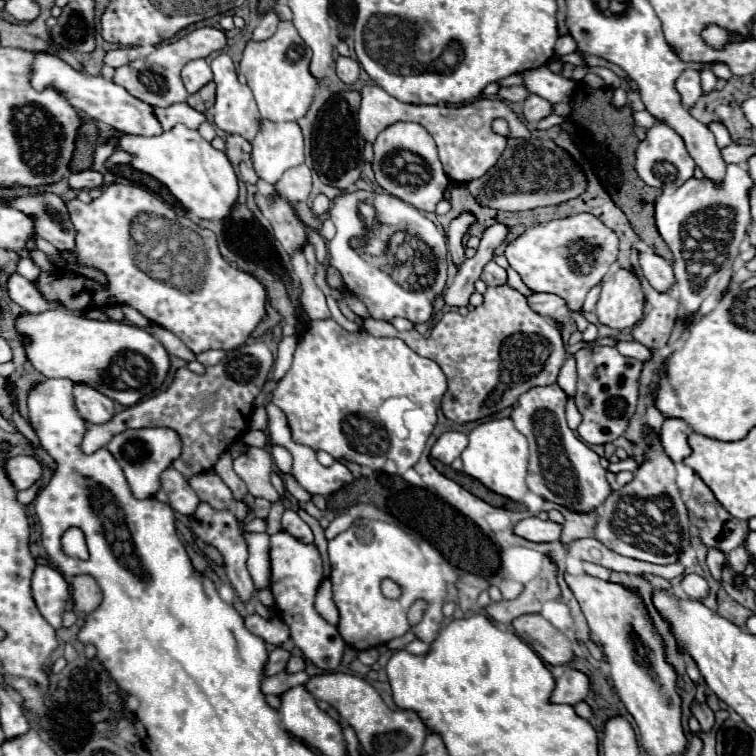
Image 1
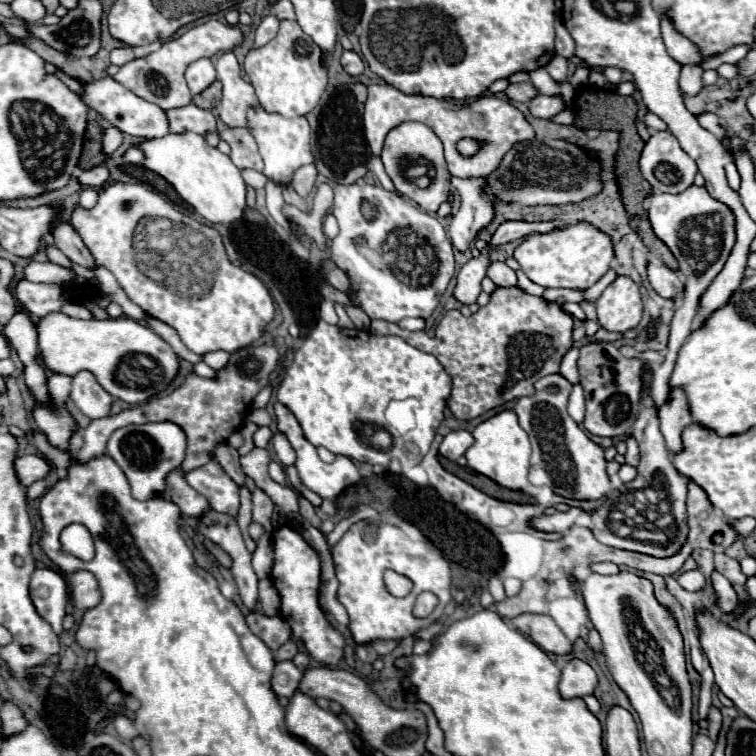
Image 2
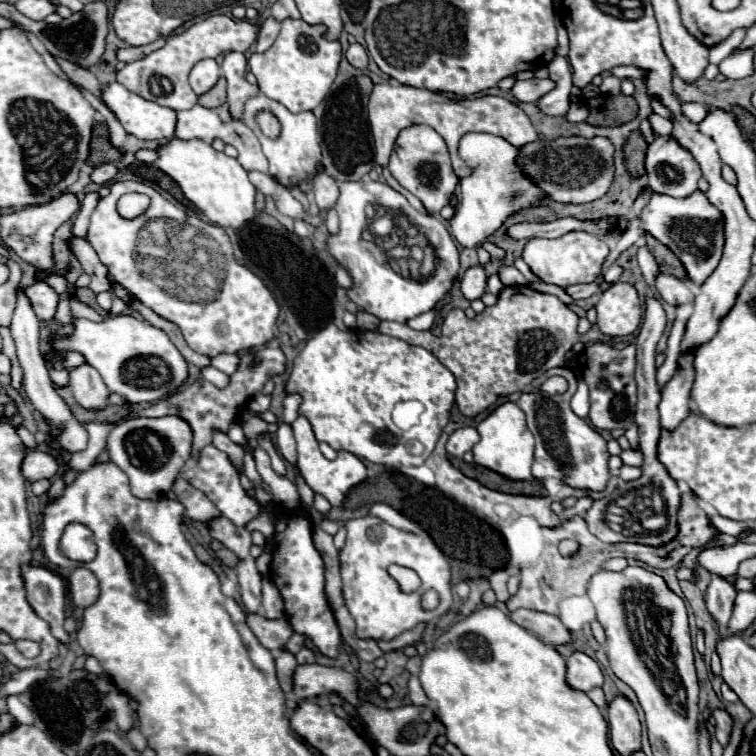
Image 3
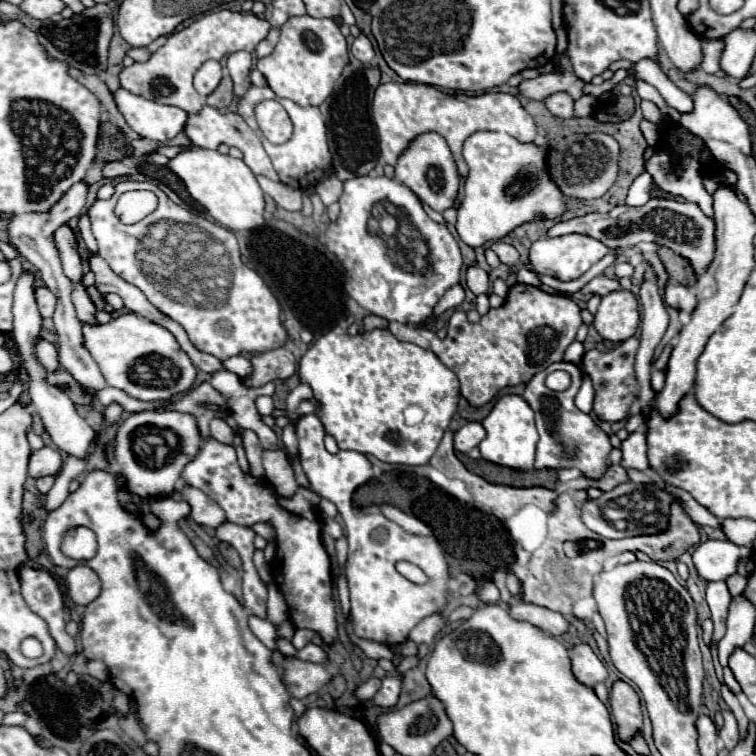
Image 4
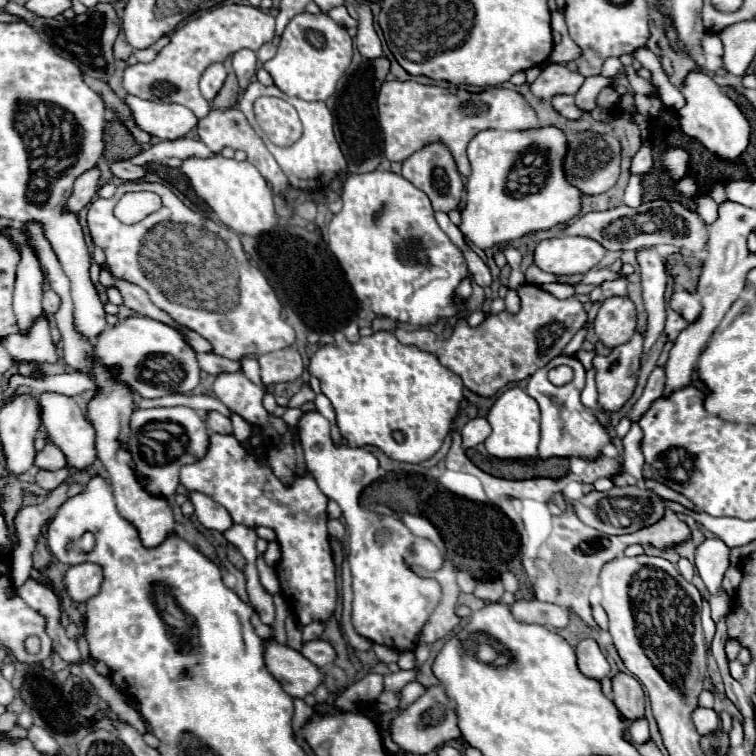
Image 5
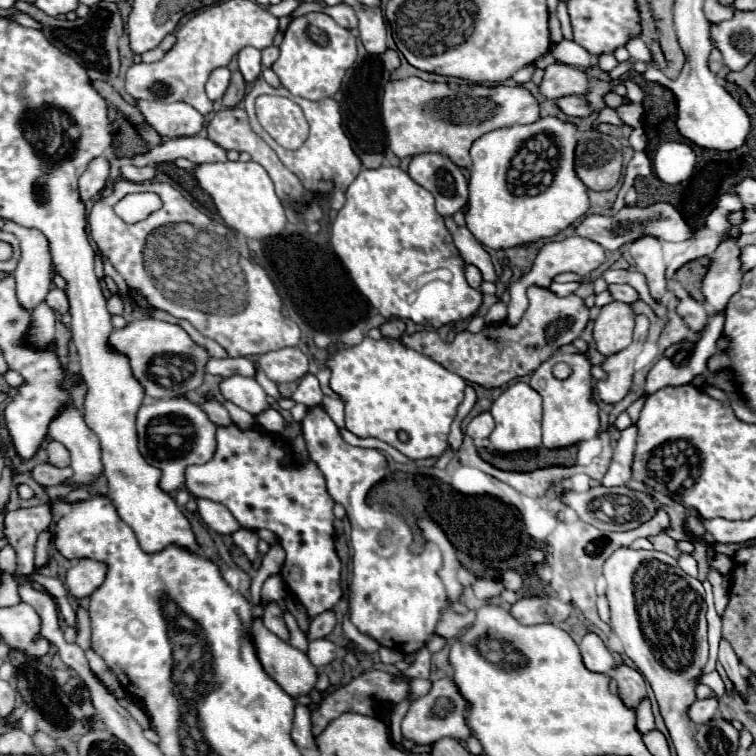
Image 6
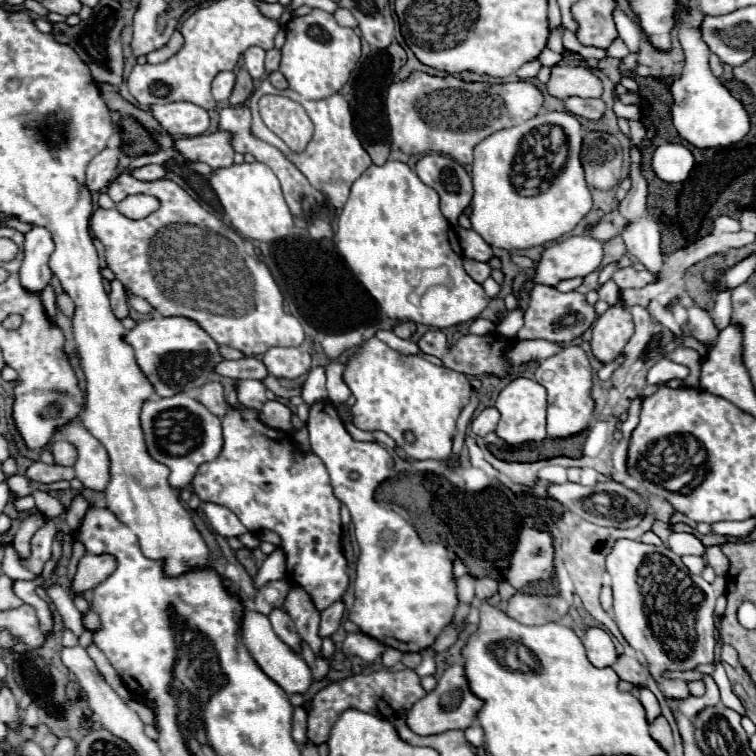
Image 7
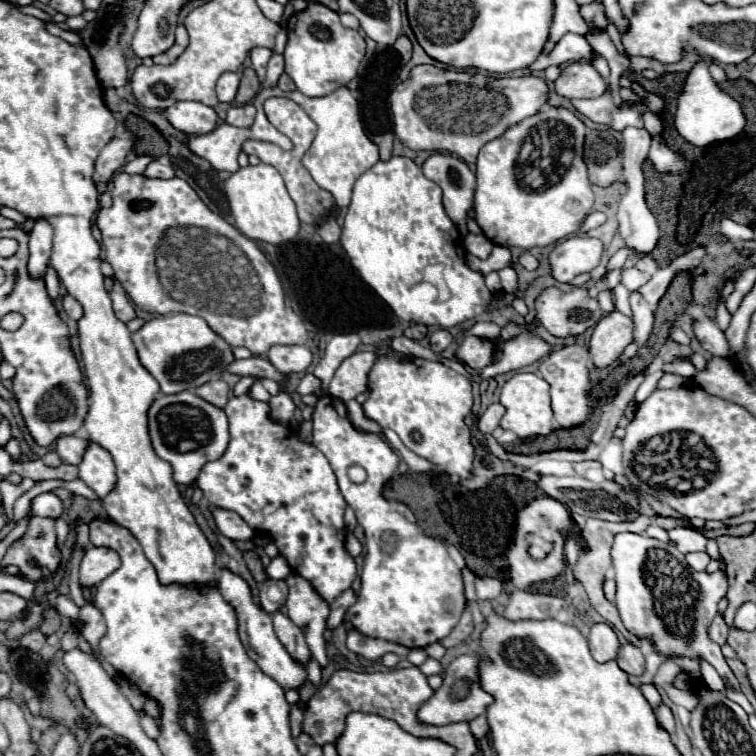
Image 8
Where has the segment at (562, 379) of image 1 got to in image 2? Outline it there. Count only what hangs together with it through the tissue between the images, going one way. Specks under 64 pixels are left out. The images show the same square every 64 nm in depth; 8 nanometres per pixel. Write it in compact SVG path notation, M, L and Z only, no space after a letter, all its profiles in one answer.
M572 348L572 350L562 358L562 364L560 364L560 374L562 374L572 386L578 382L576 362L578 362L578 348Z

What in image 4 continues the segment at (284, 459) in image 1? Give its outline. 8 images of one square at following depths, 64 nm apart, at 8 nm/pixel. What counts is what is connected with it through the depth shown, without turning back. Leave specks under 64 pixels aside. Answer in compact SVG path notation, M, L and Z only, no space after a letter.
M292 424L282 428L282 444L284 444L284 448L286 448L290 458L298 456L298 438L296 438L296 432L294 432Z

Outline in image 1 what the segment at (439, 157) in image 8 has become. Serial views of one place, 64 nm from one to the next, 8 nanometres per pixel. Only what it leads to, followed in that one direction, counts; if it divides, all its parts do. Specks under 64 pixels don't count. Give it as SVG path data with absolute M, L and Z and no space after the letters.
M396 122L378 134L372 148L374 148L372 170L376 184L384 192L412 204L420 212L434 212L436 204L444 198L450 180L442 170L432 136L420 124Z

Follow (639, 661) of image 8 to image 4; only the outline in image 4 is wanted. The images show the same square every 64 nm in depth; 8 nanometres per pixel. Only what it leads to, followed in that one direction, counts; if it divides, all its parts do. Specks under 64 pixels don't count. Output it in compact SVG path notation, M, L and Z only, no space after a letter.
M616 682L610 692L610 716L616 726L616 736L622 742L630 742L642 730L642 708L636 692L624 684Z

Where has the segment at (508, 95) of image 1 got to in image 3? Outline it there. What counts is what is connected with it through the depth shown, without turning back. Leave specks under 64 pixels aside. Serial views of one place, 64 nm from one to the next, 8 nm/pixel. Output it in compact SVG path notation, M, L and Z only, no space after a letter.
M532 78L532 80L522 80L522 82L516 82L512 86L512 94L516 100L520 102L536 102L538 98L542 98L546 92L550 92L554 88L554 82L548 78L548 80L538 80L538 78Z

